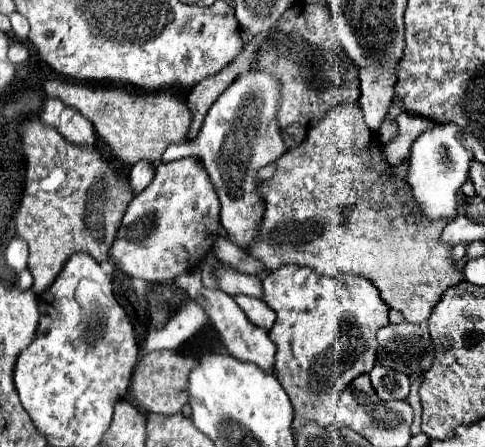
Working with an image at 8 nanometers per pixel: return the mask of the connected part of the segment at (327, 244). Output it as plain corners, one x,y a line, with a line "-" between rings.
359,101
355,103
343,103
339,107
333,107
325,119
321,119
315,127
309,129
307,133
307,139
295,147
295,149
289,149
283,157
279,157
277,161
277,173
263,181
261,183
261,195
265,197
267,201
267,211
265,211
265,219
263,219
263,225
261,225
261,235
257,239
257,243
251,247
251,255
255,259
259,259
267,271
273,271
281,265
305,265
305,267
311,267
315,269
317,273
323,273
323,275
339,275
339,273
351,273
351,275
363,275
367,279
371,279
375,283
375,287
379,289
381,297
385,299
385,303
391,307
391,309
397,309
403,313
405,321
409,323
425,323
433,311
433,307
439,303
441,295
445,289
453,287
453,285
459,285
461,281
465,281
465,275
463,275
463,269
457,267
457,261
451,257
451,251
453,247
443,243
441,241
441,233
443,229
453,221
453,219
435,219
435,221
429,221
429,219
421,219
413,209
417,209
417,203
413,199
413,193
407,185
407,173
409,173
409,157
403,159
403,163
391,167
383,157
381,157
381,145
379,145
379,139
377,135
367,127
367,123
363,123
363,113
361,113
361,107
359,107

